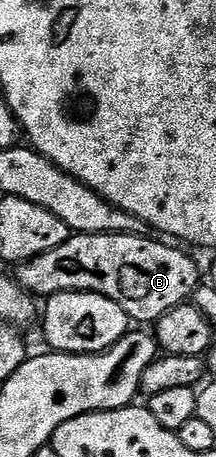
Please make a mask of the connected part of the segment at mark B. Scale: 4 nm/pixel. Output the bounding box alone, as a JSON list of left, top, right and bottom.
[16,234,200,324]

